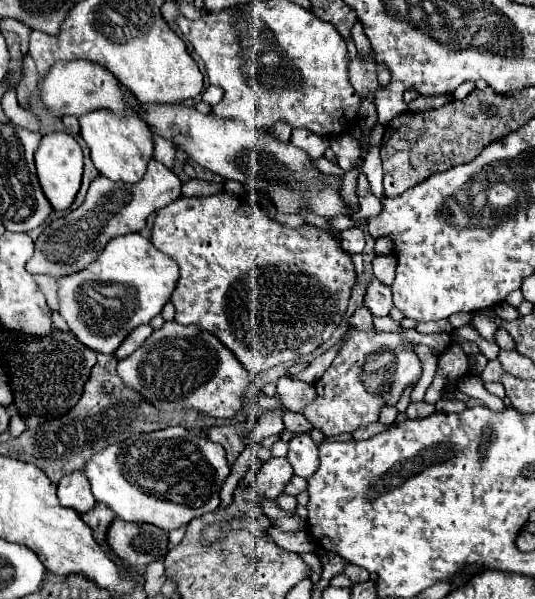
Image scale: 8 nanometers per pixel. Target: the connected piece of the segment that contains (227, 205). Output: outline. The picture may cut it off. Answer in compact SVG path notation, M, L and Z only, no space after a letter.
M223 192L201 198L181 196L159 210L151 242L175 258L181 268L181 278L171 296L175 320L179 324L197 324L219 336L251 374L259 374L281 362L293 362L329 340L347 310L355 284L351 256L341 252L341 246L327 230L311 224L291 230L267 218L261 206L251 206L247 200Z

